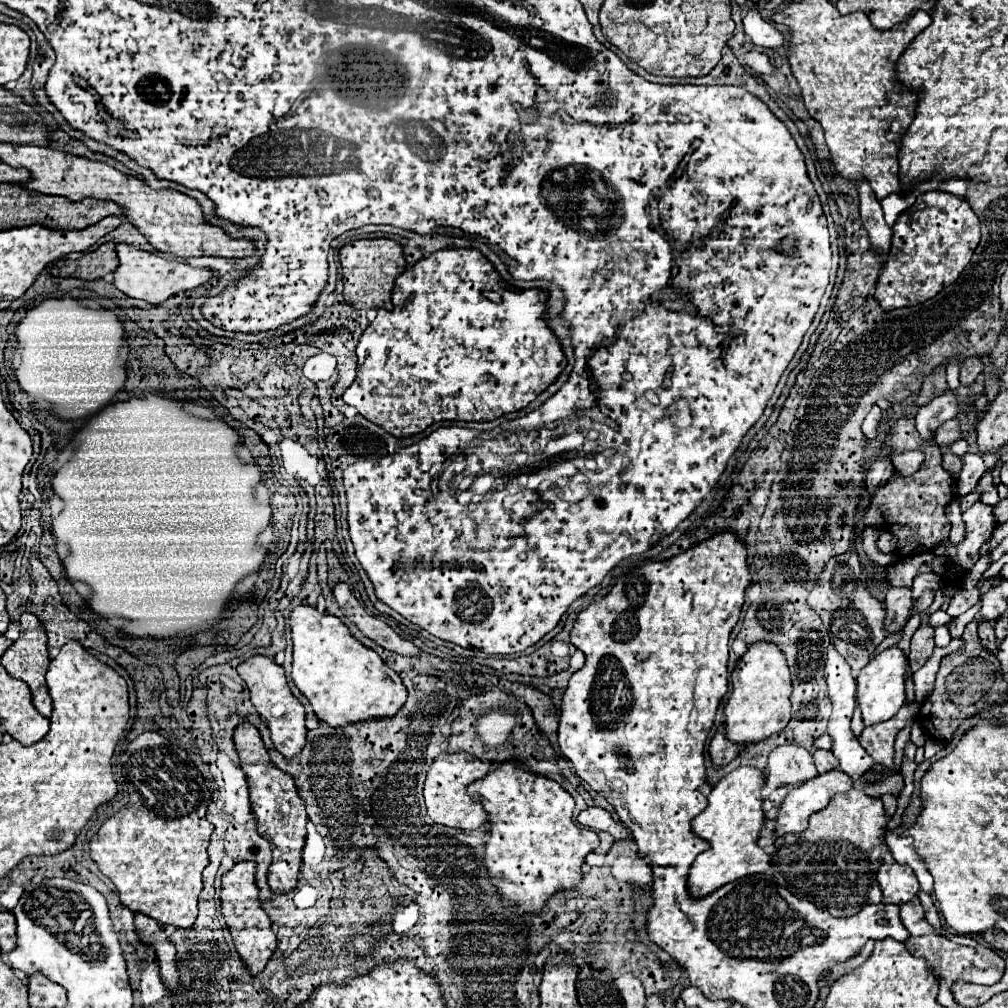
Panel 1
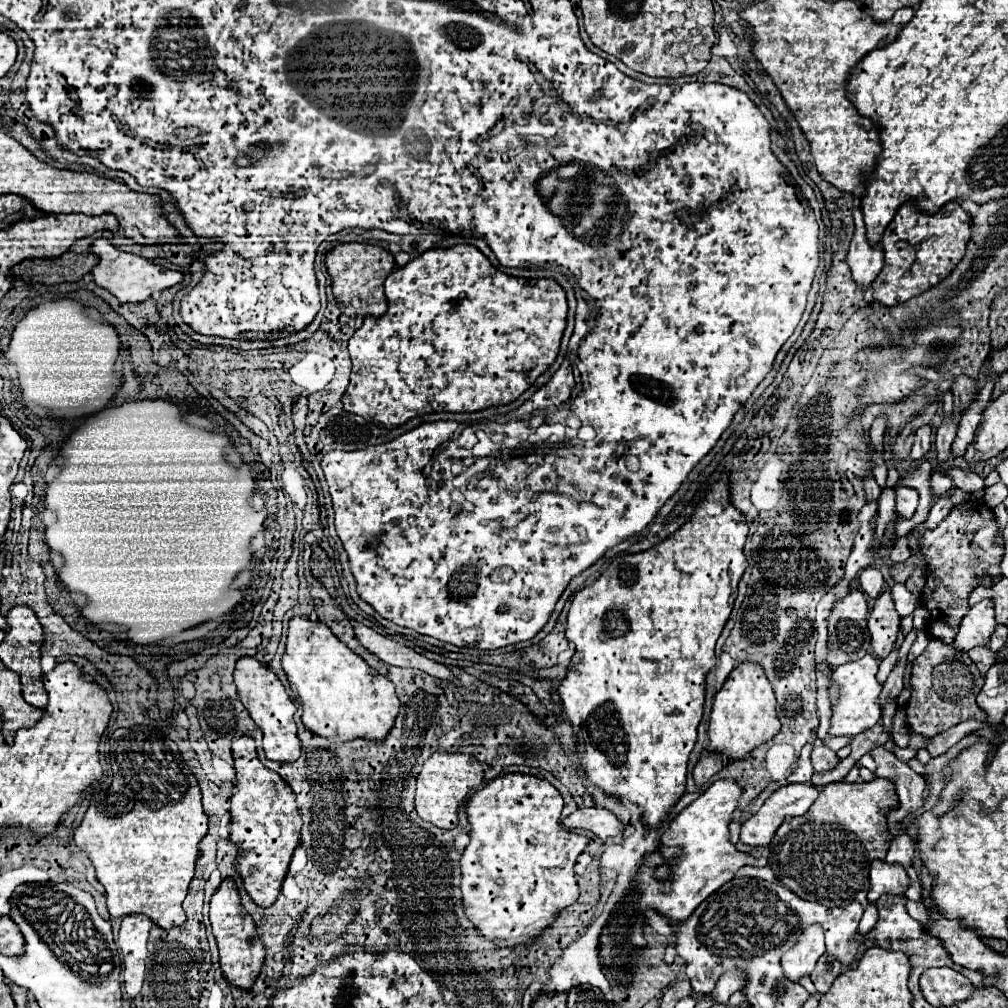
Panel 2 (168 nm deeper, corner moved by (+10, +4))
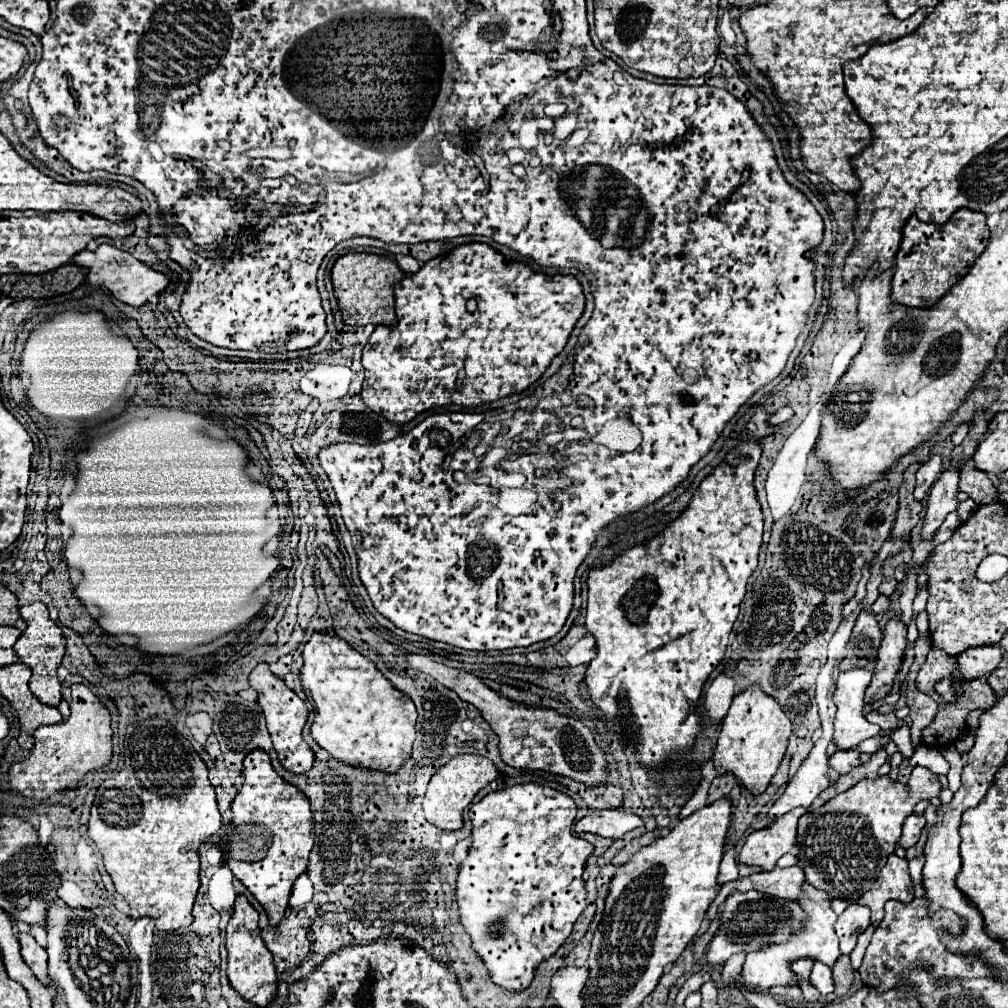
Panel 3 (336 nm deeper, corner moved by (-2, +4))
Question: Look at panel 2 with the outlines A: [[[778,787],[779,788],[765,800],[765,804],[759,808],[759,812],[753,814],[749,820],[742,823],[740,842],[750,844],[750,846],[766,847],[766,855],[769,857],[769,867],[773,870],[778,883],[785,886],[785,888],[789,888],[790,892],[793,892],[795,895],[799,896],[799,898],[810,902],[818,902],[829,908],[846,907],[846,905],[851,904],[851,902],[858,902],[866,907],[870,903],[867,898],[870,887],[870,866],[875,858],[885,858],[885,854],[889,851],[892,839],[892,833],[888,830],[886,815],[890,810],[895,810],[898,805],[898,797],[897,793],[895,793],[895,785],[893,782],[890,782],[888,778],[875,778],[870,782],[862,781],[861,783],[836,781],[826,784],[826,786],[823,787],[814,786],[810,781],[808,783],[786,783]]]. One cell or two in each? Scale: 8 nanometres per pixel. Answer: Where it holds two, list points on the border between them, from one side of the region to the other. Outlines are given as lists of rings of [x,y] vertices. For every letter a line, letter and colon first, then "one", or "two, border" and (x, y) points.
A: two, border (820, 787), (817, 797), (803, 814), (787, 816), (784, 819), (776, 829), (767, 847)

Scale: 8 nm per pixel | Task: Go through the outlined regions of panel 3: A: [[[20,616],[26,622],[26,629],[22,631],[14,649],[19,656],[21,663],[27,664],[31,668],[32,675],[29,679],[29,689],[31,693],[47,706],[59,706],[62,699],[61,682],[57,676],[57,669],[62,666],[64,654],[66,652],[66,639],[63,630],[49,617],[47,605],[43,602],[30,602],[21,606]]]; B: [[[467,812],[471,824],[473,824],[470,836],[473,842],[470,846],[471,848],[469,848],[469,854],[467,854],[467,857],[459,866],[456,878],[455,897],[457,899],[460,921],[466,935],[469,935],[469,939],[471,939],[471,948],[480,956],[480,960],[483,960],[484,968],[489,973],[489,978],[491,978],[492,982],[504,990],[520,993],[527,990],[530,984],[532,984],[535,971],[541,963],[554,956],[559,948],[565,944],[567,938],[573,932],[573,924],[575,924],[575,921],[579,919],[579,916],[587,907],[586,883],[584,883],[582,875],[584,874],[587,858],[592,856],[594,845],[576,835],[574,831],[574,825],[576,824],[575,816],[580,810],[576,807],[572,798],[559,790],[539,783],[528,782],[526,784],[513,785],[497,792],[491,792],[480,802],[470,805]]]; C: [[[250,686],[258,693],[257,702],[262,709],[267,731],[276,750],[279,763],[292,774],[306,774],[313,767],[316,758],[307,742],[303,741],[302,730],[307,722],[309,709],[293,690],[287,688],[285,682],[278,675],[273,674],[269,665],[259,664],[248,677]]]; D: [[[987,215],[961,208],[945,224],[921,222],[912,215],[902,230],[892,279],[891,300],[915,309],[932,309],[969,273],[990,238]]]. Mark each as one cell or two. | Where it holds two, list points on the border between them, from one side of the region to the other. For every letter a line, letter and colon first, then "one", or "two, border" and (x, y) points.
A: one
B: one
C: one
D: one

